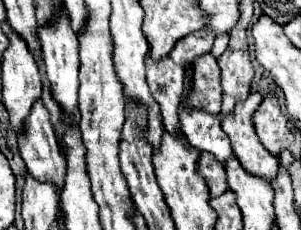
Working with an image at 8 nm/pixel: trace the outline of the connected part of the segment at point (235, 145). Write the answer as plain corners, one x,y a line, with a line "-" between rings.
252,92
250,98
238,102
234,106
234,112
228,114
228,118
222,118
222,130
228,134
232,150
240,160
242,168
248,170
248,174
272,184
272,180
278,174
278,158
268,154
264,146
260,146
260,140
252,126
252,116
260,102
262,96
258,92

